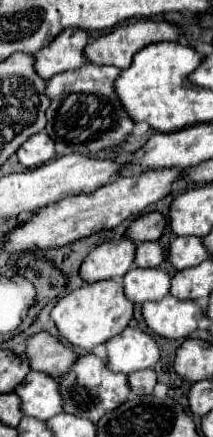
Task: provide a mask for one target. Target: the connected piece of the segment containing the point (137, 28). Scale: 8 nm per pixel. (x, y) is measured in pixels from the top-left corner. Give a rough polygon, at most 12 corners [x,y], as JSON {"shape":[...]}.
{"shape":[[136,21],[92,39],[86,57],[96,65],[130,67],[150,43],[178,41],[168,21]]}

